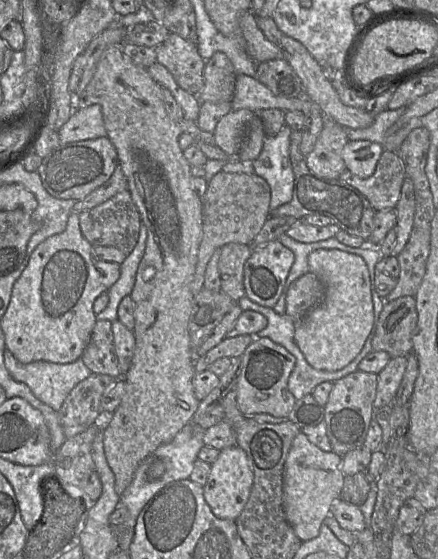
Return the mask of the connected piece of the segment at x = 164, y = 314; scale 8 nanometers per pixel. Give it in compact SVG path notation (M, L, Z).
M120 46L109 47L102 54L91 81L84 91L77 94L75 109L94 104L101 106L107 137L116 149L118 164L127 180L128 191L147 230L145 251L130 294L135 303L135 326L132 330L135 350L131 366L123 374L126 392L102 432L105 456L115 476L115 490L121 496L131 483L140 463L159 446L170 442L193 419L200 403L193 390L196 371L188 320L194 296L191 283L203 233L202 203L193 189L191 165L183 156L178 138L181 133L186 132L195 142L214 144L214 136L201 130L194 121L184 119L182 122L175 122L170 119L161 96L160 85L151 78L146 69L134 64Z

